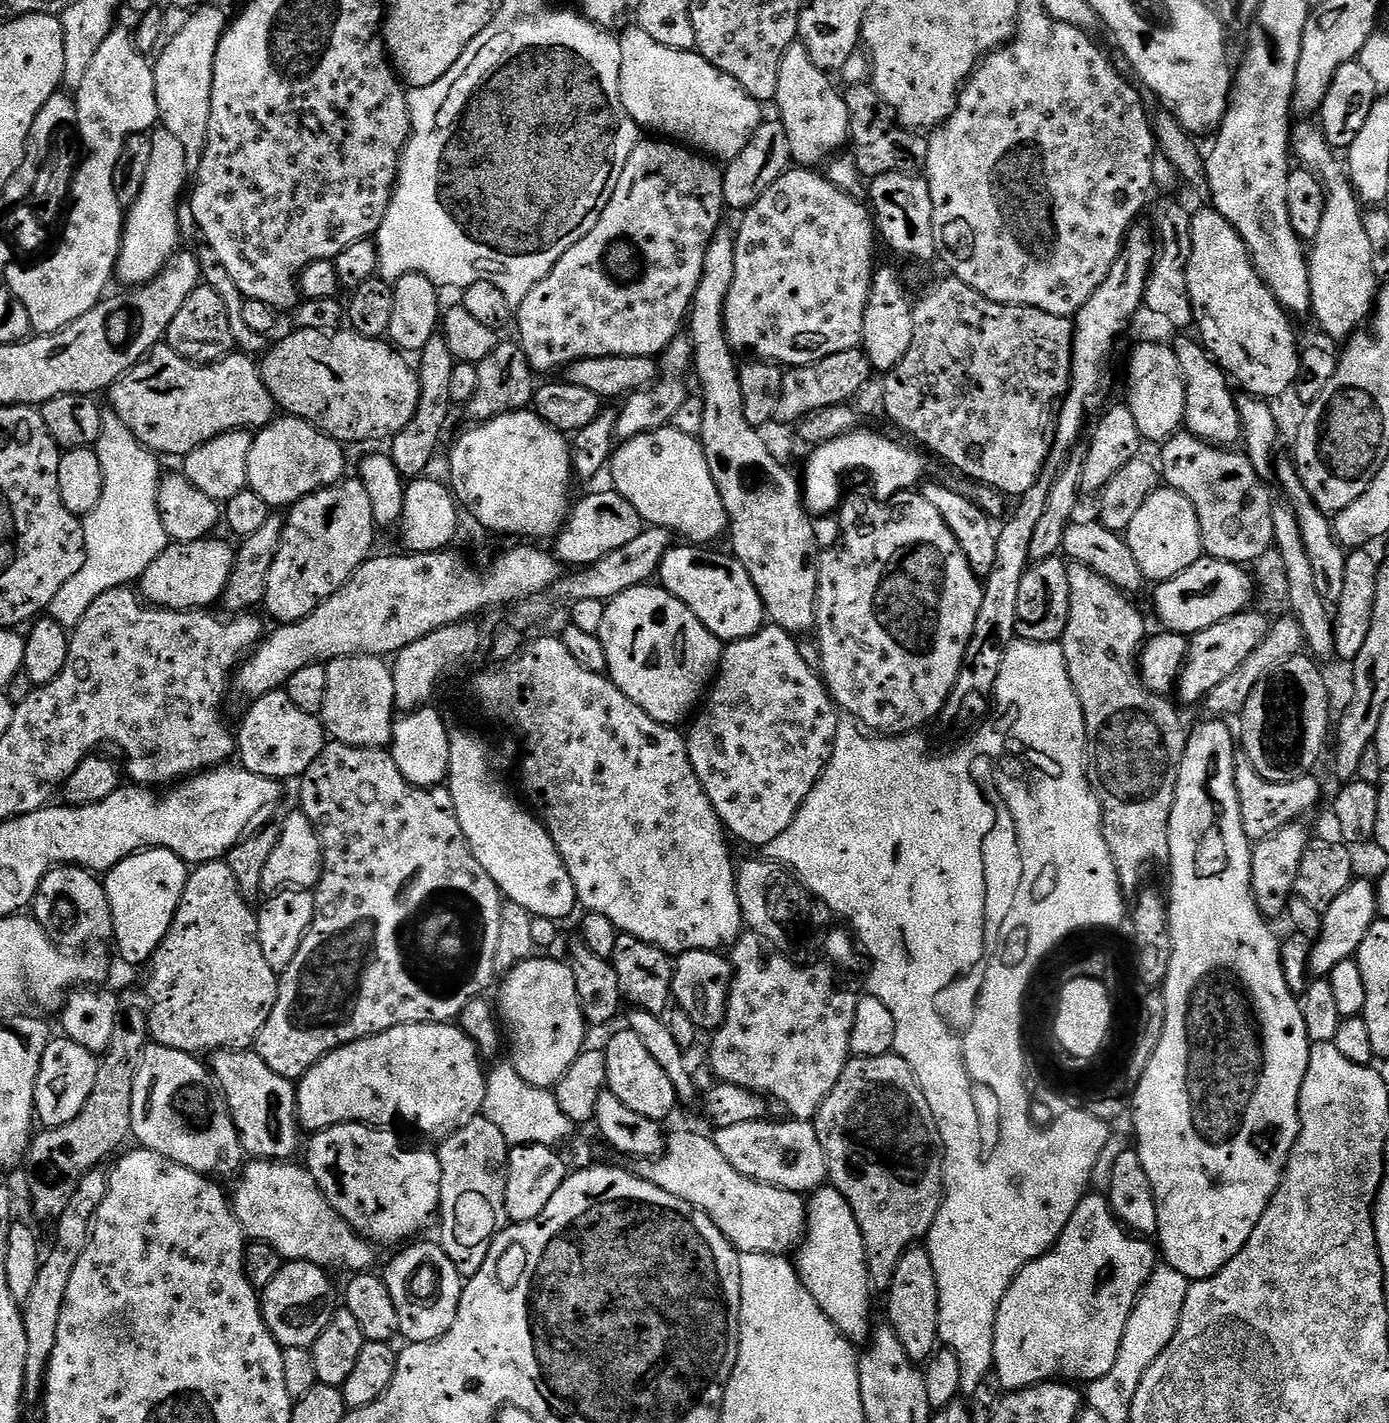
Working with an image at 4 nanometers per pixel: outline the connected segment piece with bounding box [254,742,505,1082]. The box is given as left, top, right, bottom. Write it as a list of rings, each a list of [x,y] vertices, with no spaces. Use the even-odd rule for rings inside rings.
[[[335,742],[325,743],[322,754],[318,754],[318,758],[314,758],[314,762],[310,762],[310,766],[305,770],[304,775],[299,777],[298,785],[299,784],[299,811],[304,812],[306,818],[310,818],[310,826],[314,826],[314,830],[318,834],[318,842],[320,843],[322,871],[320,880],[316,883],[314,889],[316,913],[312,919],[310,930],[302,938],[302,946],[298,946],[298,954],[294,954],[294,962],[290,962],[290,966],[286,966],[286,970],[280,976],[278,1002],[274,1002],[274,1010],[270,1014],[266,1026],[262,1026],[262,1030],[258,1034],[258,1038],[254,1045],[255,1052],[262,1058],[262,1062],[266,1062],[266,1066],[270,1066],[270,1070],[274,1070],[274,1074],[282,1074],[282,1078],[286,1078],[293,1082],[299,1081],[300,1077],[305,1076],[310,1070],[310,1066],[314,1066],[319,1062],[326,1053],[333,1052],[335,1048],[341,1048],[344,1044],[358,1042],[367,1036],[377,1036],[386,1030],[390,1030],[394,1026],[402,1026],[403,1024],[446,1024],[460,1017],[462,1010],[466,1010],[466,1006],[470,1006],[472,1000],[481,999],[481,997],[485,995],[484,991],[491,986],[492,979],[494,979],[493,984],[497,979],[498,973],[495,970],[494,956],[498,951],[498,936],[501,933],[502,912],[505,905],[499,886],[490,878],[490,874],[486,874],[486,870],[482,870],[478,858],[474,858],[474,854],[466,842],[466,834],[462,834],[462,826],[458,822],[458,810],[454,810],[454,798],[449,794],[447,787],[419,788],[410,782],[406,782],[406,778],[402,778],[398,766],[394,762],[391,751],[383,748],[355,748],[349,744],[337,744]]]

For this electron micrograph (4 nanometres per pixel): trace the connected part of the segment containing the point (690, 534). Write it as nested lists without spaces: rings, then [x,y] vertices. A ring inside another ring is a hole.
[[[674,427],[660,428],[657,432],[642,434],[623,441],[613,451],[610,461],[610,473],[615,491],[638,510],[645,525],[654,528],[667,528],[673,534],[685,536],[685,541],[696,546],[708,546],[720,535],[729,531],[728,515],[722,506],[722,498],[718,494],[718,486],[714,486],[714,478],[710,474],[710,466],[706,462],[706,454],[699,439],[690,434],[682,434],[682,430]]]

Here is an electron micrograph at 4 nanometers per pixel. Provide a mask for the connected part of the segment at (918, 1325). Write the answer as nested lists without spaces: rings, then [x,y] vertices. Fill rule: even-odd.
[[[913,1246],[902,1256],[892,1275],[890,1286],[886,1289],[888,1296],[887,1327],[898,1334],[898,1342],[902,1342],[902,1350],[917,1366],[927,1365],[936,1355],[940,1344],[940,1291],[938,1278],[934,1274],[934,1262],[930,1258],[927,1247]]]

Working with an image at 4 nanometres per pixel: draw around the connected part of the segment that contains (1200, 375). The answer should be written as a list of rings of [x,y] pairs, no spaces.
[[[1195,339],[1192,340],[1180,340],[1171,345],[1172,353],[1178,358],[1178,366],[1184,375],[1186,406],[1183,427],[1199,440],[1207,440],[1213,446],[1239,445],[1242,440],[1242,425],[1237,393],[1232,393],[1233,385],[1229,377],[1209,356],[1208,349]]]

